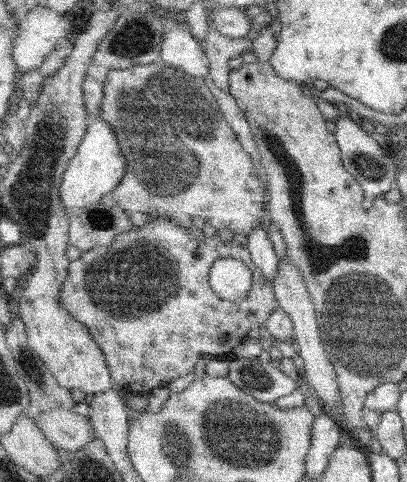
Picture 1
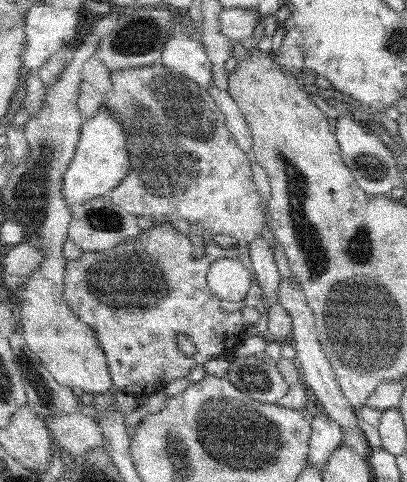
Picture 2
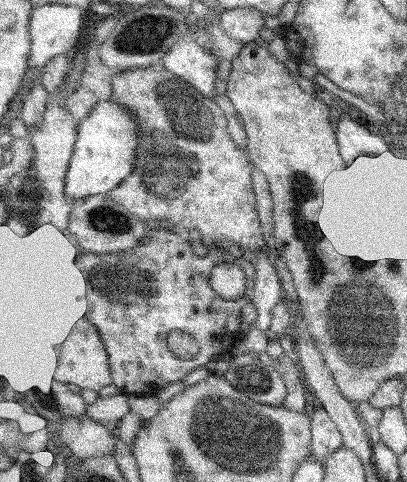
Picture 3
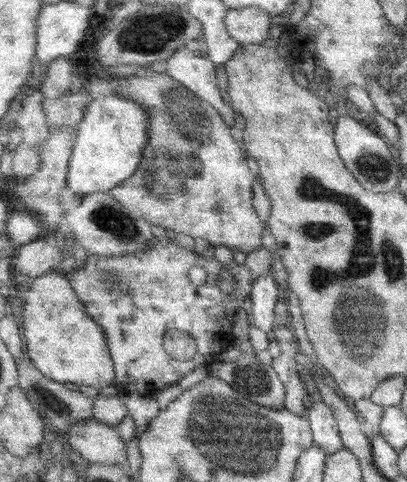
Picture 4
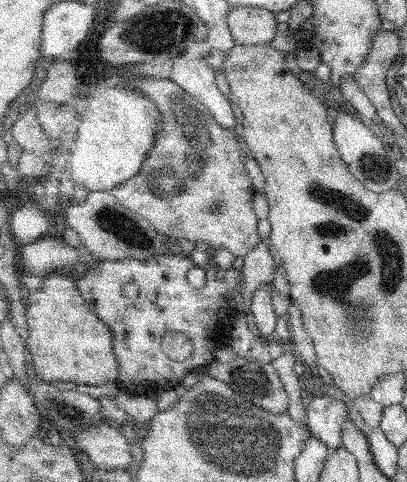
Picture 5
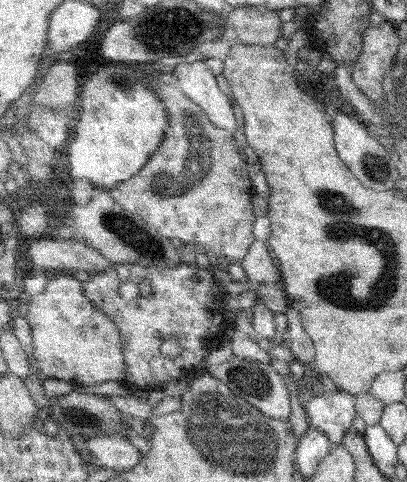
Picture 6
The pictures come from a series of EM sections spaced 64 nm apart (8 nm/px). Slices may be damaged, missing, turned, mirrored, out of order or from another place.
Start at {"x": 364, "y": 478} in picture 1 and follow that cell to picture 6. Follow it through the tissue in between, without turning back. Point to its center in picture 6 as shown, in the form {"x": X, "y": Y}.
{"x": 338, "y": 474}

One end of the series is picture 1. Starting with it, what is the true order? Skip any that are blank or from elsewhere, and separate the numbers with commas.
1, 2, 3, 4, 5, 6

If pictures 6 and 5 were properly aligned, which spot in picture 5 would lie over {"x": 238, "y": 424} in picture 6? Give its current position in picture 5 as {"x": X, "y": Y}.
{"x": 238, "y": 424}

